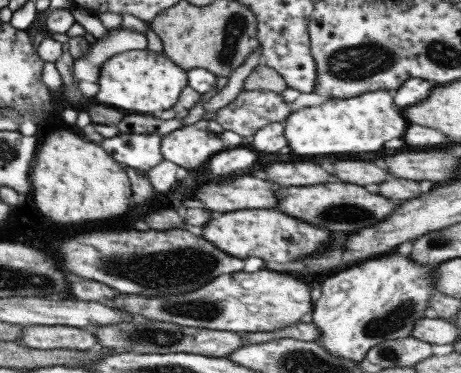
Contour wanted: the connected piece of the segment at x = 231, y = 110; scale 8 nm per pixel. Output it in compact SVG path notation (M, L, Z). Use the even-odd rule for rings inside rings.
M244 90L238 95L236 100L233 100L230 104L227 104L222 108L219 108L216 111L216 114L217 115L215 118L212 118L212 120L220 123L223 126L223 130L233 130L240 136L252 136L256 130L264 128L264 126L270 122L284 122L284 120L290 116L290 108L286 105L286 101L284 101L284 97L282 97L281 93L261 90Z

